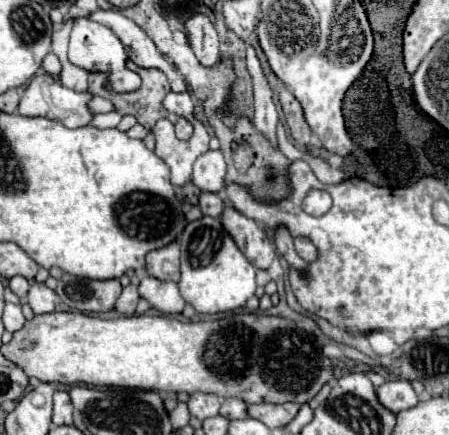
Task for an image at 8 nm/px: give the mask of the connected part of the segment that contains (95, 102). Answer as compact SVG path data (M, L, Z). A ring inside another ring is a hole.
M92 97L90 103L88 103L90 111L92 113L106 113L106 111L112 111L112 103L104 97Z

